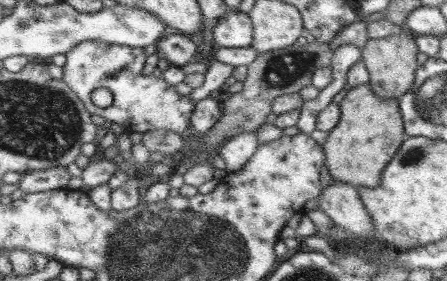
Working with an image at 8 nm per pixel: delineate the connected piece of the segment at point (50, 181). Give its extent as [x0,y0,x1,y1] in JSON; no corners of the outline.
[18,168,71,193]

